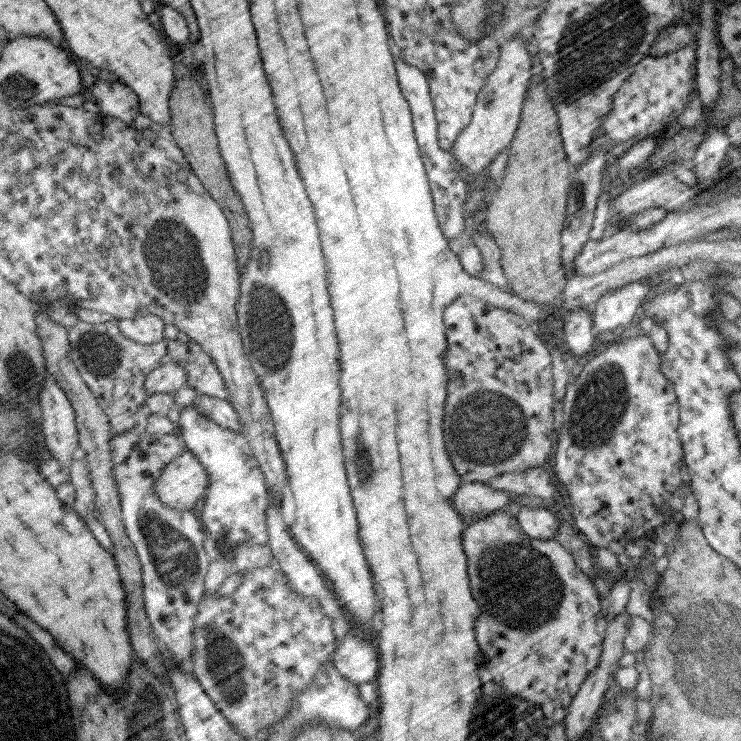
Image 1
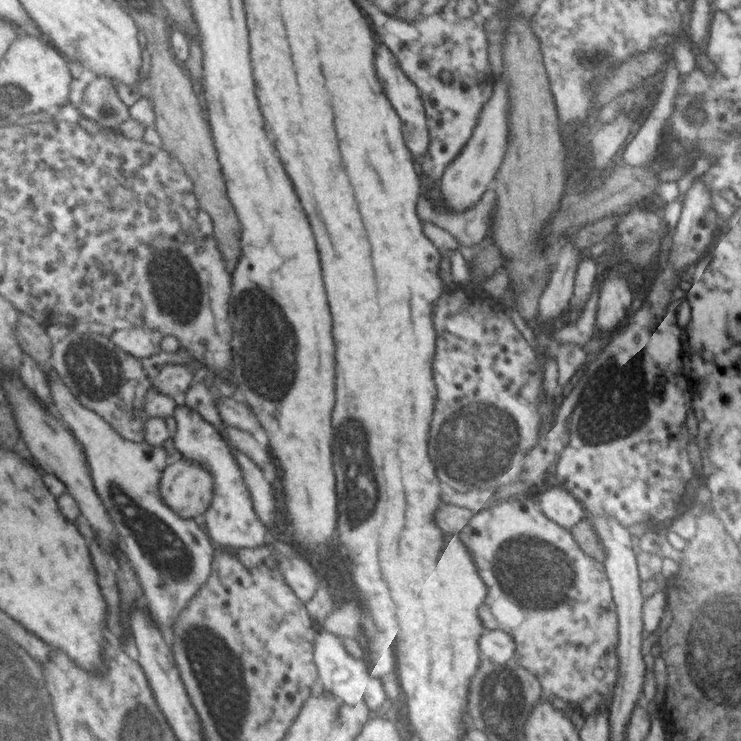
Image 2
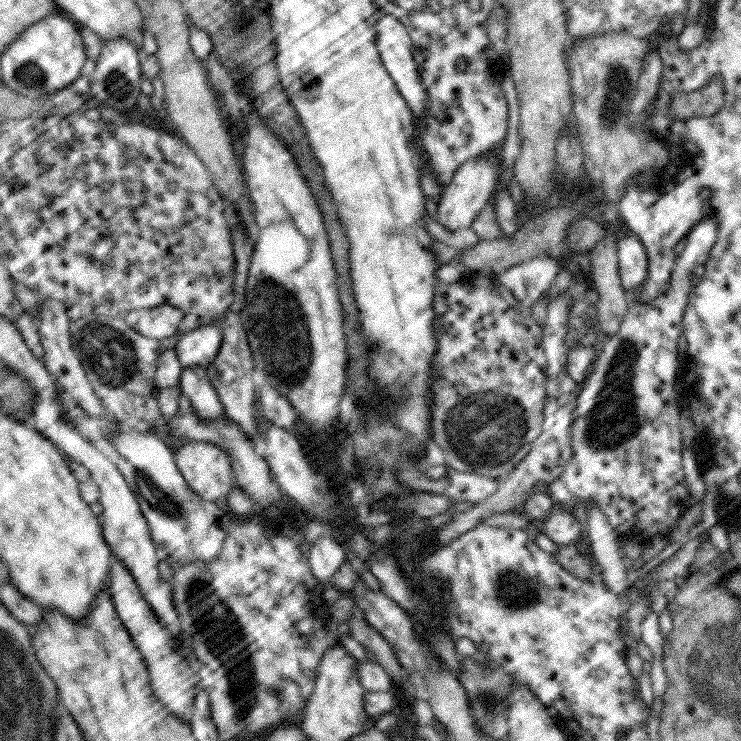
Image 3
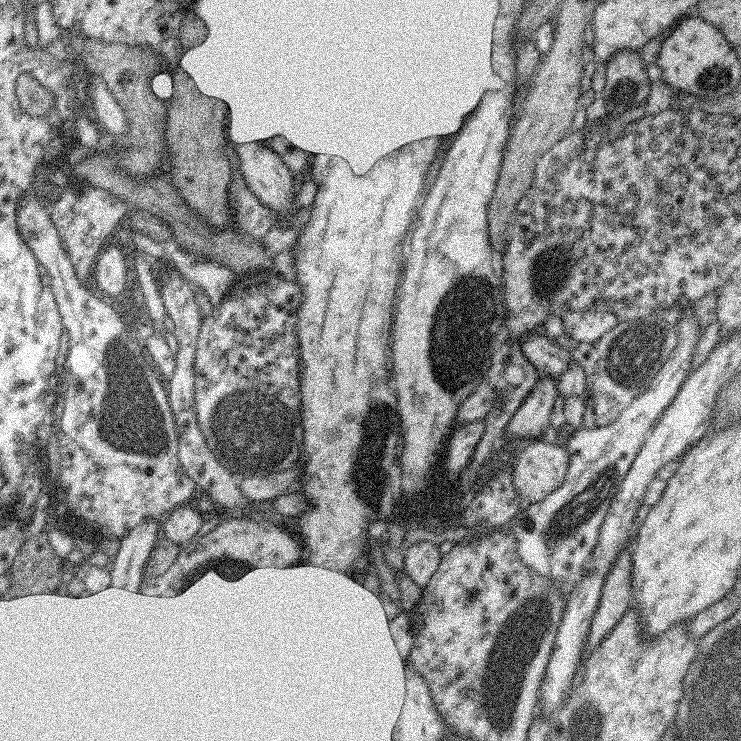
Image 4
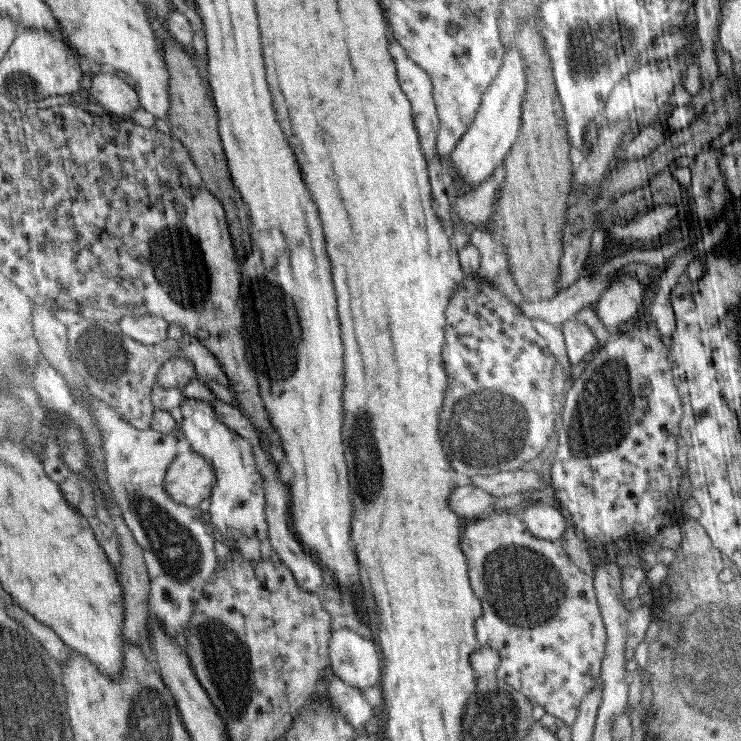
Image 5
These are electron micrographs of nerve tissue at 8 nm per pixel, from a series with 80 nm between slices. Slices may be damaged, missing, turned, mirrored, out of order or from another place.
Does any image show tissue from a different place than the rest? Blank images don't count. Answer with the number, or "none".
none

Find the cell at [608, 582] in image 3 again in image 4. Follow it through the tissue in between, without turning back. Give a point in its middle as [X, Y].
[128, 569]

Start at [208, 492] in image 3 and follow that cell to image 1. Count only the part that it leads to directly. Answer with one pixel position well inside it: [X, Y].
[185, 484]

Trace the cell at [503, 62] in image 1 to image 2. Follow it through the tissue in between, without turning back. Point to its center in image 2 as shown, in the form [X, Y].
[474, 171]

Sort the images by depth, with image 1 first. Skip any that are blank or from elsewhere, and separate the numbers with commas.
1, 5, 2, 4, 3

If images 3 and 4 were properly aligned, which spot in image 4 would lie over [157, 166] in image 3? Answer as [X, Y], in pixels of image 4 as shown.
[583, 166]

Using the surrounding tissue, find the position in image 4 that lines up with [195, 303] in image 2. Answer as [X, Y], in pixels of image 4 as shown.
[535, 289]

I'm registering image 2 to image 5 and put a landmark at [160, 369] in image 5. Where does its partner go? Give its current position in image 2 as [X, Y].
[150, 383]

